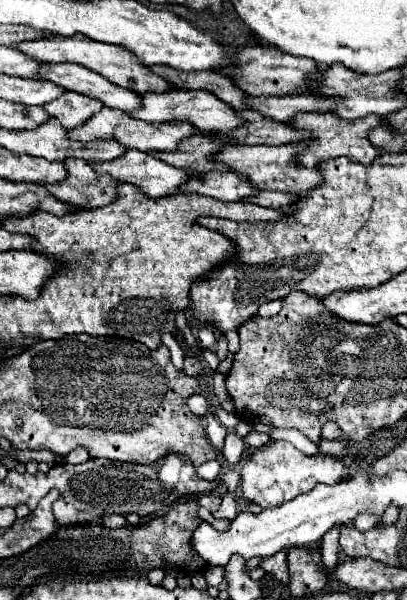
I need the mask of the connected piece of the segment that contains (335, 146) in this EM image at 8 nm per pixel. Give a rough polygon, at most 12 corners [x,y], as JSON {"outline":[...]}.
{"outline":[[304,113],[296,129],[312,133],[304,167],[348,157],[370,165],[382,153],[368,139],[386,125],[378,115],[348,121],[336,113]]}

